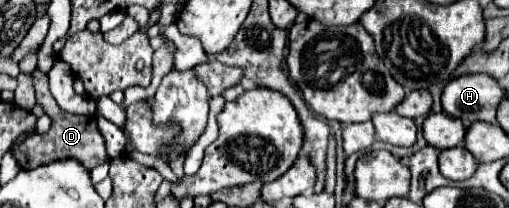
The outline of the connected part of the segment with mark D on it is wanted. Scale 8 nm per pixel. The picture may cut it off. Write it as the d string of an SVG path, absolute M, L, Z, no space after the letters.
M34 70L32 78L34 78L34 88L36 88L36 100L44 108L44 114L50 116L52 124L50 124L50 130L44 136L34 138L36 146L28 146L28 140L24 140L24 144L16 148L18 164L26 170L42 166L42 164L50 164L54 160L62 160L62 158L74 158L88 170L94 170L96 166L104 164L108 160L108 154L106 154L106 144L102 142L102 134L96 126L96 118L94 116L76 116L76 114L64 112L56 104L54 96L48 90L48 76L40 70Z

